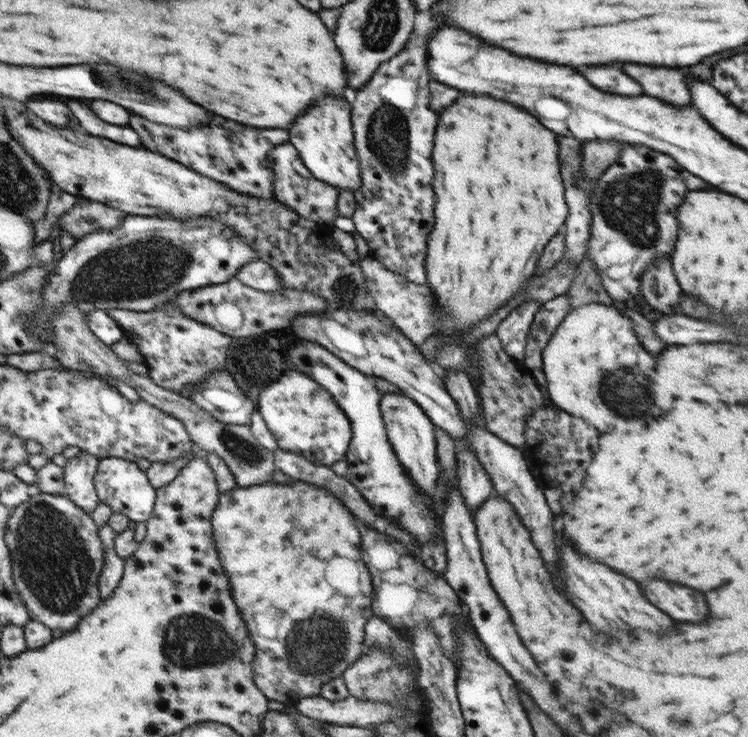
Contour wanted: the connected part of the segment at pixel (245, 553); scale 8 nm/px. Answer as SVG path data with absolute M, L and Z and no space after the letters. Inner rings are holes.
M296 482L296 484L262 484L252 488L238 487L234 490L223 493L219 508L215 512L215 539L220 553L220 560L227 568L227 573L233 580L233 591L236 600L239 602L243 615L248 621L253 639L259 648L255 660L255 679L259 687L272 700L277 700L286 706L297 706L299 701L311 696L326 696L326 685L332 679L341 677L343 672L359 659L362 652L362 645L365 639L365 626L375 617L372 608L374 586L371 572L360 554L360 532L356 528L356 518L352 512L334 496L328 492L328 488L320 488L316 484Z

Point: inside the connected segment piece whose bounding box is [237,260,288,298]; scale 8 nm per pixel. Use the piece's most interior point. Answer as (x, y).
(260, 275)

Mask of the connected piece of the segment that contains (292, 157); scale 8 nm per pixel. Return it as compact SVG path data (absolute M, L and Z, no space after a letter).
M292 142L280 145L271 152L271 167L276 173L275 193L277 199L287 204L302 216L321 224L329 224L339 216L337 203L339 191L327 182L314 176L306 166L298 148Z

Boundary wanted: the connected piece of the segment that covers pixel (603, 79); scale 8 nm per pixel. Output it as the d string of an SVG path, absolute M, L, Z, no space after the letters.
M590 66L584 70L584 76L604 92L618 93L626 96L640 96L642 88L636 80L626 76L622 70L616 70L612 66Z

